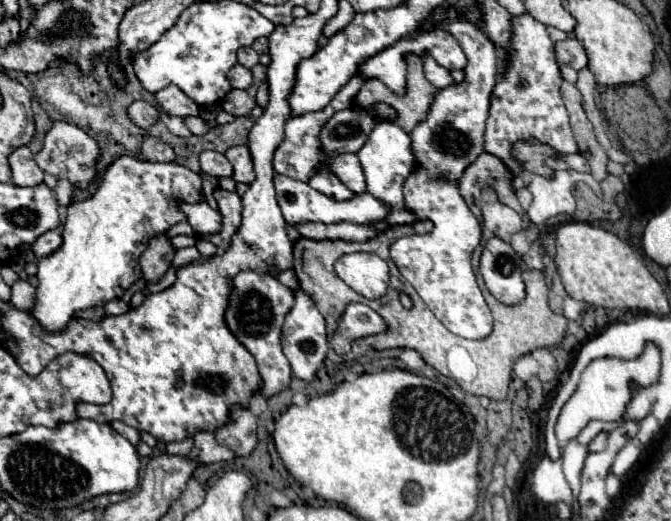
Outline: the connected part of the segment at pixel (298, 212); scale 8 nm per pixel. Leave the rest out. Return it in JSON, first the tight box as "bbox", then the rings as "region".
{"bbox":[275,174,387,226],"region":[[[275,174],[275,190],[277,190],[279,208],[281,208],[287,224],[291,224],[291,226],[297,226],[303,222],[323,222],[323,224],[353,222],[353,224],[367,226],[371,222],[385,218],[385,214],[387,214],[387,206],[383,202],[379,202],[377,198],[373,198],[369,192],[355,194],[351,200],[345,200],[345,202],[337,202],[337,200],[331,200],[325,194],[313,190],[309,184],[281,176],[281,174]]]}

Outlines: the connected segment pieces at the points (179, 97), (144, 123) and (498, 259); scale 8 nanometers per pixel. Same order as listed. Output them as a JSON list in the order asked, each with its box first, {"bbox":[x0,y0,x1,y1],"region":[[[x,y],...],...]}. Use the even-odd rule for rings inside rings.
[{"bbox":[155,86,199,116],"region":[[[167,86],[159,90],[155,98],[161,110],[169,116],[199,116],[199,106],[193,100],[189,100],[189,96],[185,96],[185,92],[181,92],[181,88],[177,86]]]},{"bbox":[129,100,161,130],"region":[[[143,100],[133,102],[133,104],[129,106],[129,116],[131,116],[131,120],[133,120],[139,128],[145,128],[145,130],[159,120],[159,114],[161,114],[159,108],[155,108],[155,106],[151,106],[149,102],[143,102]]]},{"bbox":[481,238,525,304],"region":[[[491,238],[481,254],[481,276],[487,290],[501,304],[519,304],[525,298],[525,282],[519,268],[521,258],[511,244],[501,238]]]}]

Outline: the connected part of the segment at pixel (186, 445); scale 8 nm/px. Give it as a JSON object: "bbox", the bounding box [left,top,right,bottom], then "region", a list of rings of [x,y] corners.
{"bbox":[165,438,193,456],"region":[[[187,438],[183,442],[169,442],[165,446],[165,454],[169,454],[169,456],[181,456],[181,454],[187,454],[191,448],[193,448],[193,440],[191,438]]]}

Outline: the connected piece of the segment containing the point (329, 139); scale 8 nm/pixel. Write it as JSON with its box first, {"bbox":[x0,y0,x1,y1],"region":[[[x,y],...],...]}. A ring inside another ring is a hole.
{"bbox":[321,104,397,156],"region":[[[373,104],[373,108],[345,108],[331,116],[321,130],[323,150],[329,156],[339,152],[359,152],[361,144],[369,138],[369,132],[379,122],[393,122],[397,112],[389,104]]]}

